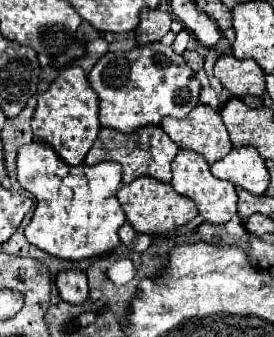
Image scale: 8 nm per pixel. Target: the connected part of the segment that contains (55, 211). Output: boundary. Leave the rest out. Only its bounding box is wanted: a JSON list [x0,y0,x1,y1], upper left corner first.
[17,141,127,261]

